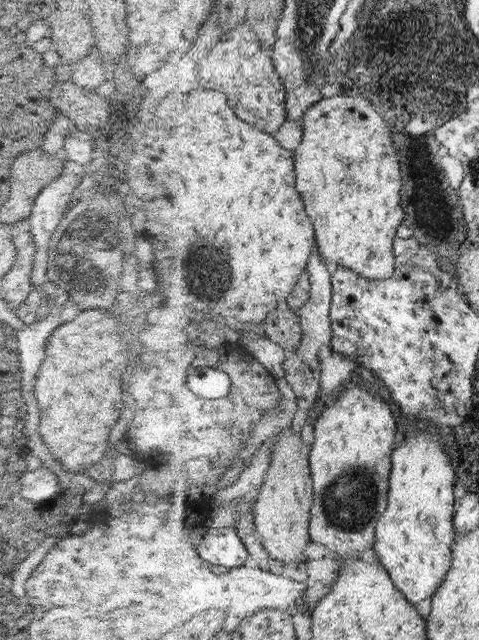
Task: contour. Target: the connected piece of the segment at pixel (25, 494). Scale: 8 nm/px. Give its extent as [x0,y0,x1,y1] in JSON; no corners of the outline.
[20,467,70,502]

